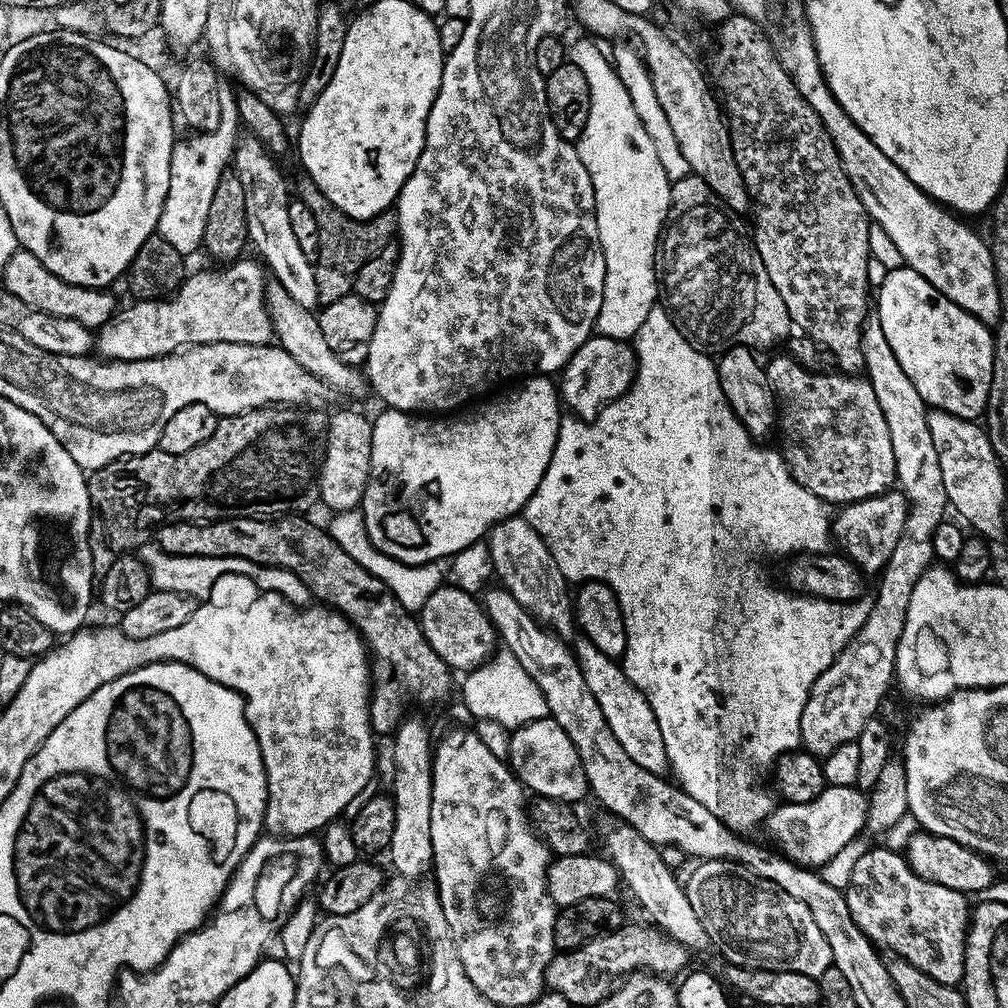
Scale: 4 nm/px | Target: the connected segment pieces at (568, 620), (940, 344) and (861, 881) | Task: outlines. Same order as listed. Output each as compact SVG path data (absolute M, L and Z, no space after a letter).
M517 514L500 521L489 532L486 543L493 571L504 589L514 594L518 603L545 628L561 638L571 637L574 632L574 600L570 588L568 592L569 581L559 570L545 540L528 520Z
M907 266L889 270L885 281L878 288L878 294L880 297L877 300L875 297L874 312L882 326L882 334L886 334L886 342L890 342L894 358L898 358L898 366L906 370L906 378L914 382L914 390L922 394L924 403L966 420L975 421L983 417L984 407L988 404L994 362L993 329L962 310L962 306L950 302L946 294L934 290L934 286L930 286L930 282L922 278L922 274Z
M887 846L869 847L854 862L854 874L850 874L850 882L846 889L848 909L854 922L862 930L877 949L887 950L893 956L906 958L910 966L918 966L922 974L934 978L934 982L959 985L964 979L964 942L968 935L970 923L969 897L958 890L950 890L950 886L938 886L918 874L908 865L907 859L899 851Z

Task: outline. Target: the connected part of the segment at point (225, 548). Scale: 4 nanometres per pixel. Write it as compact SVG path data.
M289 514L283 518L233 516L231 520L215 522L165 522L155 529L154 542L166 554L237 556L256 565L265 564L274 570L285 568L298 574L311 595L321 605L345 616L368 645L372 670L368 717L377 737L391 737L400 727L409 711L408 696L413 696L420 704L436 704L447 698L454 672L423 636L419 619L404 608L378 577L350 558L328 530L311 524L303 515Z

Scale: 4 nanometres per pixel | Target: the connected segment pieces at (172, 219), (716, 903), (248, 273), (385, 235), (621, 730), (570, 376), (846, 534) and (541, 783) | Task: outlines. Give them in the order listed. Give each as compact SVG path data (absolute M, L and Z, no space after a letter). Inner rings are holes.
M224 92L222 118L214 130L199 134L188 134L192 136L186 137L185 140L177 139L172 146L170 190L166 194L166 202L162 206L158 234L162 238L166 238L166 242L170 242L170 246L174 246L174 250L178 250L180 255L185 258L191 257L191 252L197 251L199 253L201 251L204 242L204 231L206 230L206 213L210 210L211 200L214 199L214 186L218 186L218 178L229 167L236 150L238 139L236 126L238 127L240 116L239 112L232 112L233 98L235 96L228 96L228 92Z
M700 860L697 868L689 874L688 880L683 881L684 893L686 898L690 898L690 906L694 906L694 914L698 914L698 922L702 922L702 926L706 930L709 941L721 944L724 948L733 948L736 953L733 954L731 963L741 968L761 968L762 970L794 970L798 974L806 974L807 976L818 977L827 967L833 965L832 947L830 942L826 942L826 938L822 938L822 930L818 930L818 922L814 922L814 914L810 914L810 910L803 902L798 902L798 898L793 898L790 894L786 894L786 890L782 890L782 886L774 886L774 882L770 882L766 878L762 878L758 874L754 874L746 866L742 866L733 860Z
M241 258L235 262L229 263L221 272L196 272L185 275L184 280L180 283L179 288L171 296L162 300L136 300L128 309L117 311L115 317L108 321L103 328L99 329L94 336L94 348L101 357L109 360L152 360L156 356L163 356L173 352L181 351L194 344L213 344L214 342L238 342L239 344L267 344L273 339L272 319L268 316L268 307L264 305L264 289L266 287L266 272L255 259L247 260Z
M302 170L298 174L296 180L293 179L292 190L295 197L304 202L317 219L319 253L314 258L313 268L320 304L326 305L349 295L352 292L353 278L363 262L368 261L382 246L391 243L397 229L396 215L389 210L369 220L350 219L322 194L308 172Z
M582 635L575 637L574 655L576 665L582 670L582 678L586 678L586 686L590 686L590 694L594 694L594 702L602 710L614 738L622 742L622 750L642 766L642 770L650 770L656 776L664 776L669 771L668 758L664 738L665 729L654 718L654 710L648 699L630 682L630 678L624 673L623 667L613 657L602 654L590 638Z
M595 334L589 336L559 373L558 391L563 407L582 420L595 420L605 404L628 391L636 378L637 367L636 350L629 341Z
M889 490L880 496L871 496L865 500L855 500L853 504L843 505L835 513L832 535L835 543L840 543L839 551L856 563L861 572L879 574L883 572L898 542L901 527L907 517L908 501L899 491Z
M551 718L535 720L515 729L510 735L510 750L507 763L516 774L517 780L529 793L545 800L566 800L577 802L589 795L586 770L582 766L582 758L570 742L570 734L558 726Z

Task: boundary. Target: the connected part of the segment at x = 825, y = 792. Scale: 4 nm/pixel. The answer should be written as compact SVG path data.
M826 786L810 802L777 803L768 816L766 829L772 835L771 843L788 859L801 866L826 866L838 850L865 831L867 822L868 796L863 791L855 786Z

